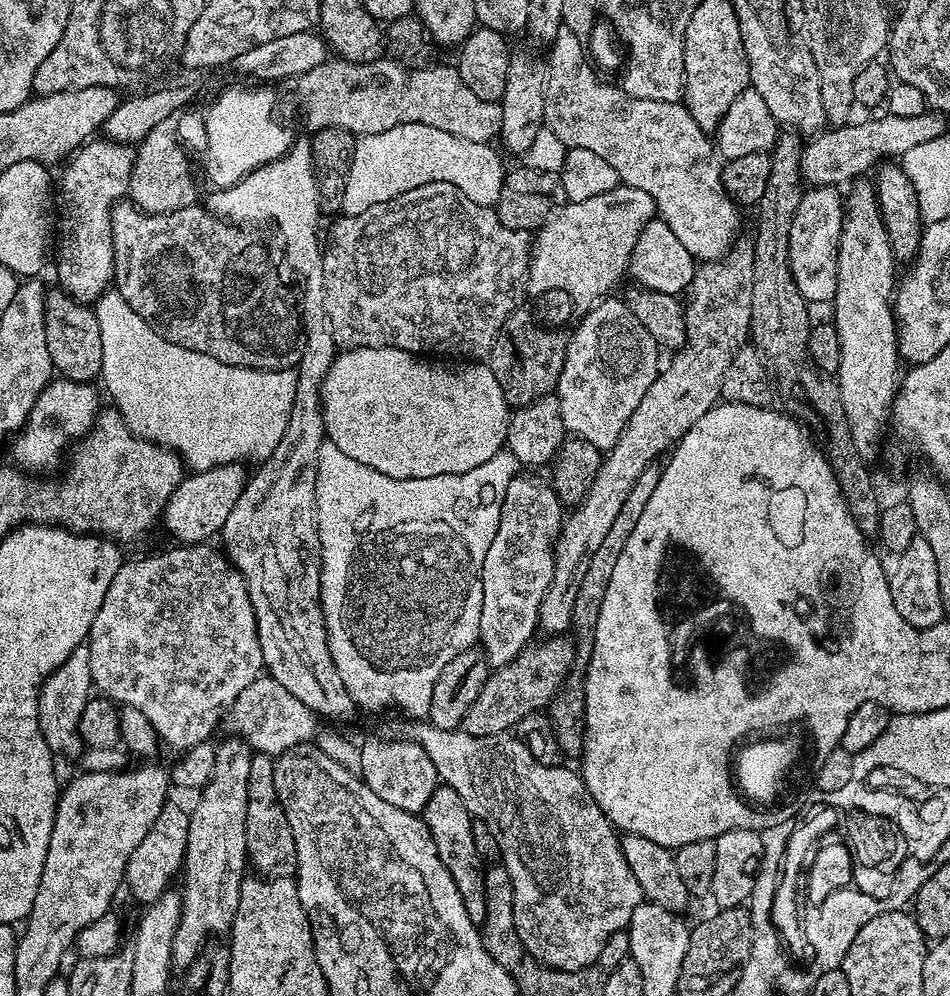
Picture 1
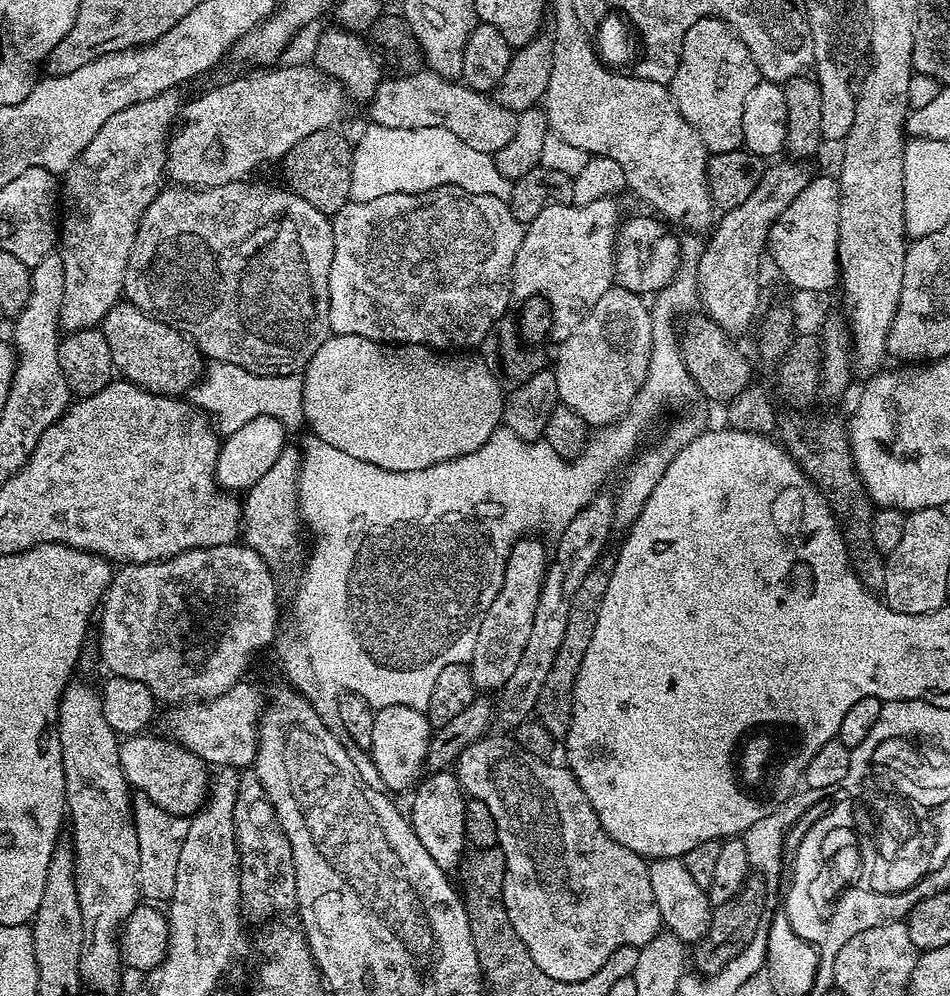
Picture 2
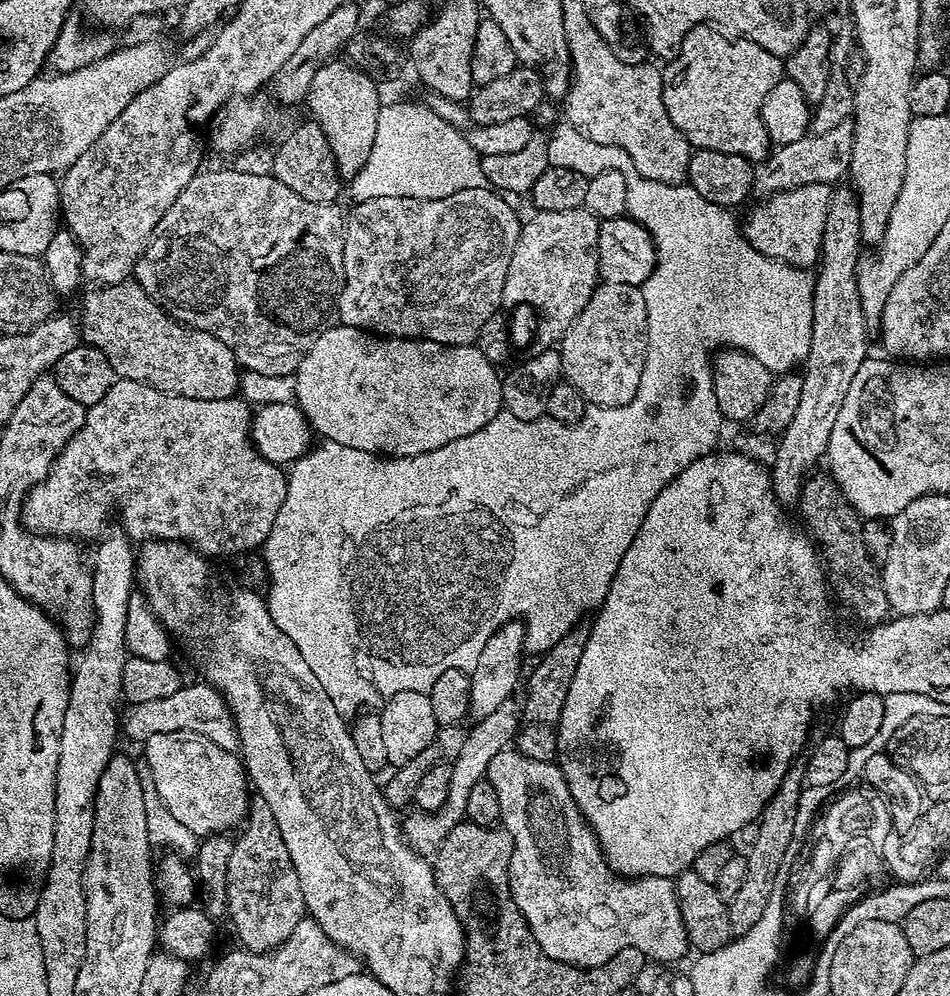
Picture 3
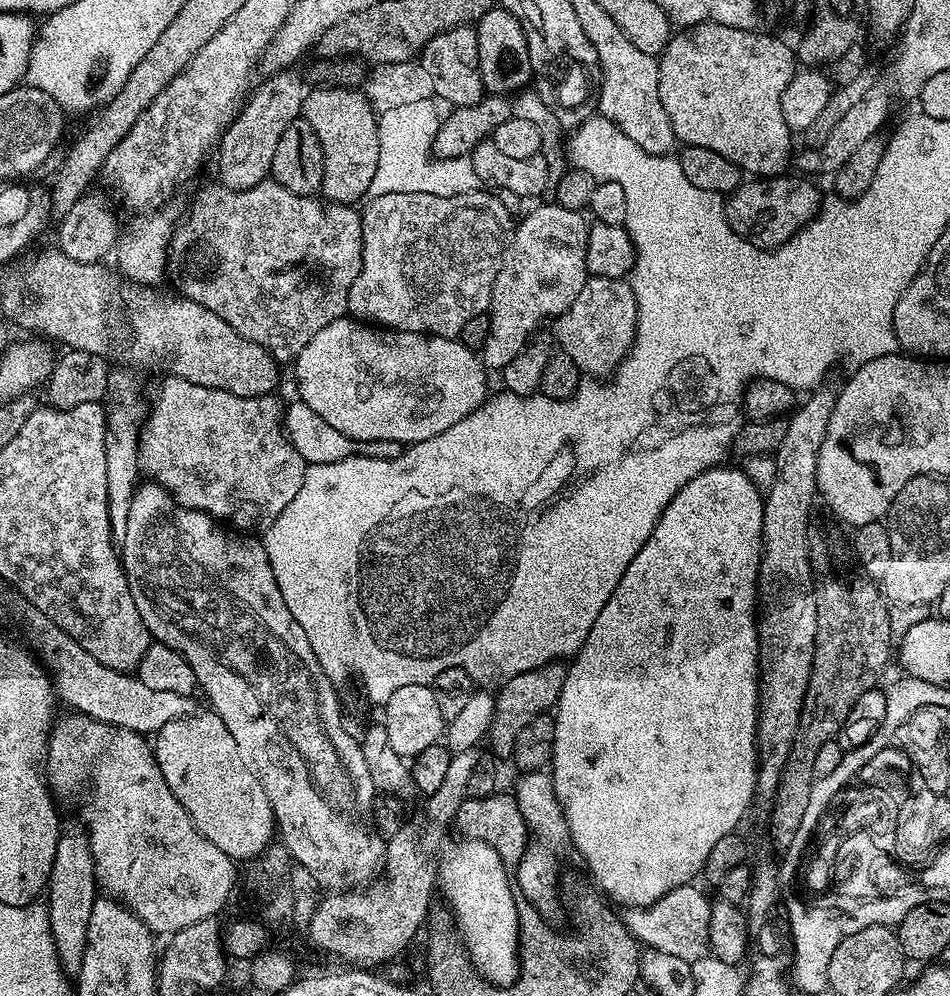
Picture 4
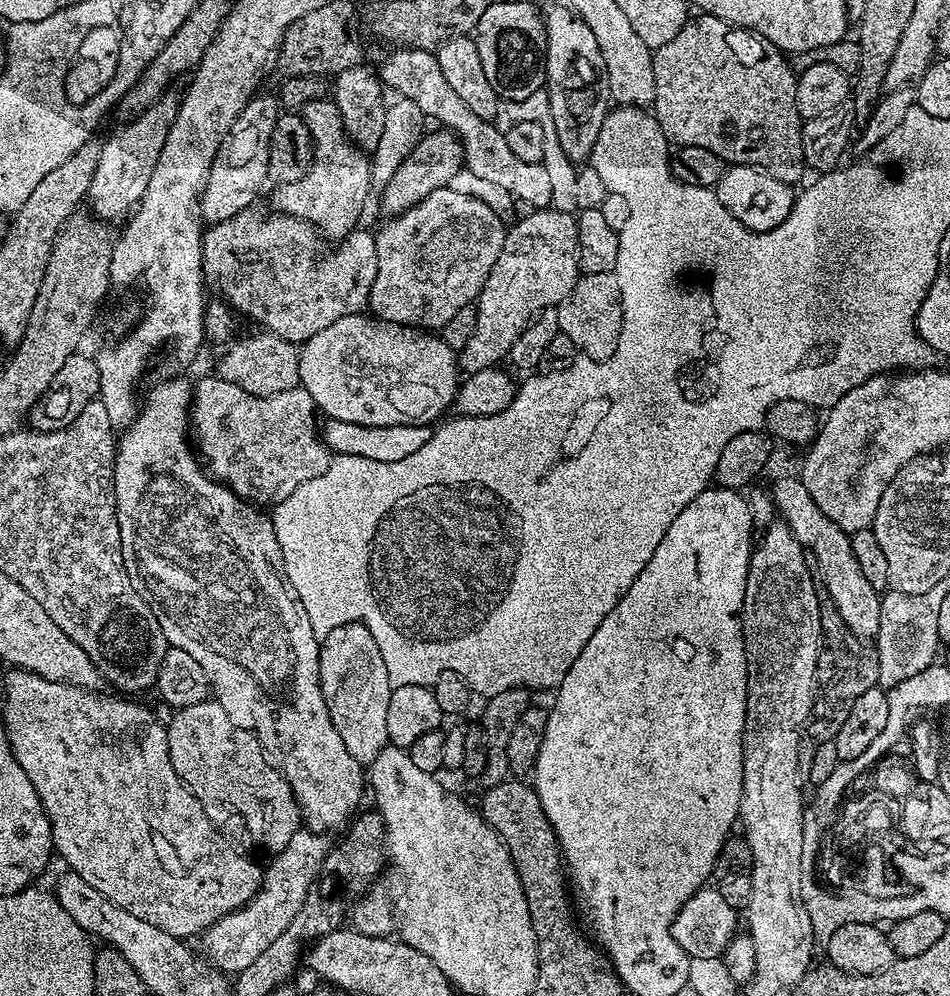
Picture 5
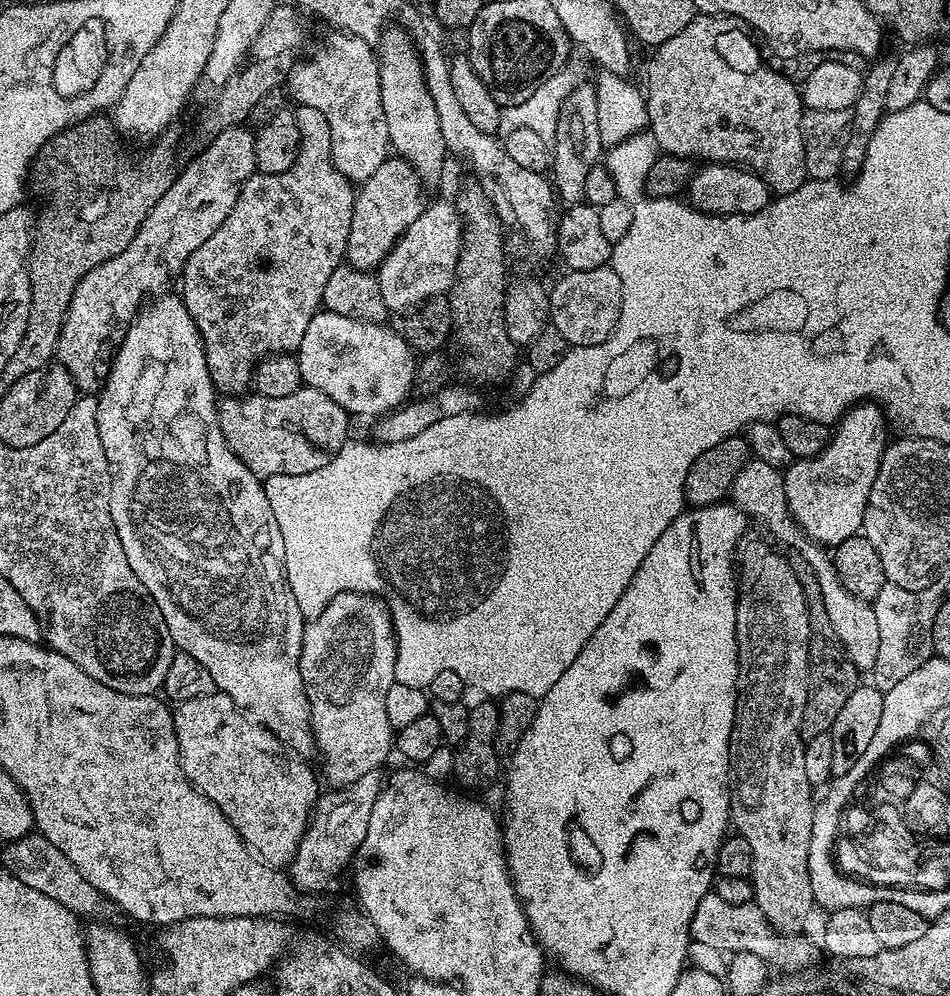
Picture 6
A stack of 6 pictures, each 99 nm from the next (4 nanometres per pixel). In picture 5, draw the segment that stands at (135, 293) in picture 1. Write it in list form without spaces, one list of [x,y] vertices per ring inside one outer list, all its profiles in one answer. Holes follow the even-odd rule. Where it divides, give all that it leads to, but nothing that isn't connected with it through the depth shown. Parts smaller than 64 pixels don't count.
[[[256,211],[240,212],[234,218],[223,220],[221,224],[213,224],[202,236],[203,279],[209,285],[212,283],[235,311],[237,308],[242,315],[257,320],[265,333],[272,333],[288,343],[300,346],[318,334],[318,330],[338,322],[338,318],[354,316],[368,308],[368,295],[378,270],[376,238],[371,231],[368,233],[364,226],[357,227],[355,232],[329,247],[332,248],[329,252],[323,252],[320,249],[321,237],[307,220],[287,214],[263,216]]]

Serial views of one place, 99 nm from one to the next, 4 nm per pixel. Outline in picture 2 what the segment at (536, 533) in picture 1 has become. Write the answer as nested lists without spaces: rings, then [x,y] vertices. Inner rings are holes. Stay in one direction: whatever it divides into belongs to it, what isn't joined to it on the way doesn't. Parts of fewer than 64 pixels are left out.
[[[530,537],[516,541],[504,567],[503,586],[478,628],[474,653],[469,660],[471,677],[479,691],[499,691],[514,674],[530,638],[534,612],[540,600],[541,586],[547,572],[548,558],[543,544]]]

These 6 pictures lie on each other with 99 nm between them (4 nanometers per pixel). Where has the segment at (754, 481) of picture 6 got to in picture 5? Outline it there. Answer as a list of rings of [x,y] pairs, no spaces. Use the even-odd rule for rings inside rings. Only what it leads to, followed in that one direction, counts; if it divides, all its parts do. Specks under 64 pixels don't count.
[[[795,475],[778,477],[776,485],[771,485],[770,495],[779,519],[790,526],[794,538],[798,538],[800,545],[810,553],[818,569],[819,583],[823,591],[830,594],[842,622],[846,622],[849,630],[860,640],[871,641],[878,634],[881,593],[873,584],[866,582],[866,574],[862,574],[859,569],[858,560],[854,558],[851,535],[826,518],[826,514],[822,514],[810,490],[806,490],[806,486]]]

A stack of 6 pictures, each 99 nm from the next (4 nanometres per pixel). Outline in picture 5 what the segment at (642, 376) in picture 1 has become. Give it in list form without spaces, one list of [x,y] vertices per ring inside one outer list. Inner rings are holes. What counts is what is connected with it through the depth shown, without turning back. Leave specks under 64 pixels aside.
[[[610,272],[602,274],[581,275],[570,294],[554,308],[560,327],[559,335],[574,342],[577,353],[592,360],[605,360],[614,354],[622,330],[622,294],[615,275]]]

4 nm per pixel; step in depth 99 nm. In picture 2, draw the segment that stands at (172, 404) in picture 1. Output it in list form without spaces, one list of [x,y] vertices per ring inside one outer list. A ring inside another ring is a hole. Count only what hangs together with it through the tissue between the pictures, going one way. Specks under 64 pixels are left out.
[[[215,361],[206,377],[196,382],[190,392],[191,403],[208,413],[217,429],[228,435],[258,417],[274,417],[292,430],[304,420],[304,379],[299,373],[280,376],[256,375],[244,367]]]

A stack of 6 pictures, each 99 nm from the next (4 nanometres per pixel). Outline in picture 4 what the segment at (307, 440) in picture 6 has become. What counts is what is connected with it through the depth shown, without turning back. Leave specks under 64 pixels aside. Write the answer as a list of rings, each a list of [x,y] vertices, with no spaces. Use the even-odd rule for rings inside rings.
[[[171,374],[165,377],[140,430],[139,467],[143,475],[162,485],[180,507],[206,512],[241,533],[252,534],[248,532],[254,531],[259,524],[271,524],[286,506],[290,506],[294,494],[298,494],[306,471],[298,450],[294,450],[284,435],[284,408],[275,400],[277,397],[272,394],[238,397],[224,390],[195,385],[182,377]]]

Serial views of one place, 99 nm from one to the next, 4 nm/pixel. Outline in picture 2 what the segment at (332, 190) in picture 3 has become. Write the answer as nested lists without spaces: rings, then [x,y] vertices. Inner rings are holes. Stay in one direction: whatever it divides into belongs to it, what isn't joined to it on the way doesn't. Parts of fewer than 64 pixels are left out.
[[[335,127],[314,130],[293,146],[282,161],[288,178],[287,187],[306,198],[310,206],[322,210],[330,218],[351,200],[350,180],[353,145]]]

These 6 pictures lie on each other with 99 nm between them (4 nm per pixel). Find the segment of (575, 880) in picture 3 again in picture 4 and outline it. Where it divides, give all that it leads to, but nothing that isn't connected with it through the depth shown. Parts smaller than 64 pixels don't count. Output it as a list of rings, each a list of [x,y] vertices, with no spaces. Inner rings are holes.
[[[547,771],[526,772],[519,778],[514,799],[522,818],[528,823],[532,841],[514,869],[514,884],[519,895],[524,895],[531,907],[537,908],[541,914],[548,914],[556,896],[556,856],[570,852],[572,840],[568,836],[564,811],[554,794],[551,775]],[[695,883],[683,884],[670,890],[654,903],[647,904],[645,908],[627,909],[623,913],[625,916],[622,916],[624,927],[645,949],[672,954],[674,958],[682,958],[689,962],[705,959],[710,952],[708,923],[712,904],[696,887]]]

